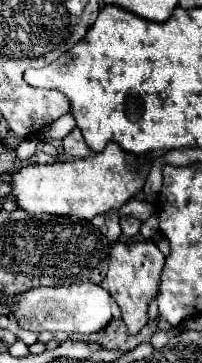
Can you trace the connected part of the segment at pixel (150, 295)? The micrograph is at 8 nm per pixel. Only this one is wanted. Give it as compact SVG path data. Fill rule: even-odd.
M116 242L110 250L110 268L106 274L106 290L122 310L122 320L128 334L138 334L148 324L148 304L158 296L160 272L164 268L164 254L154 242Z

